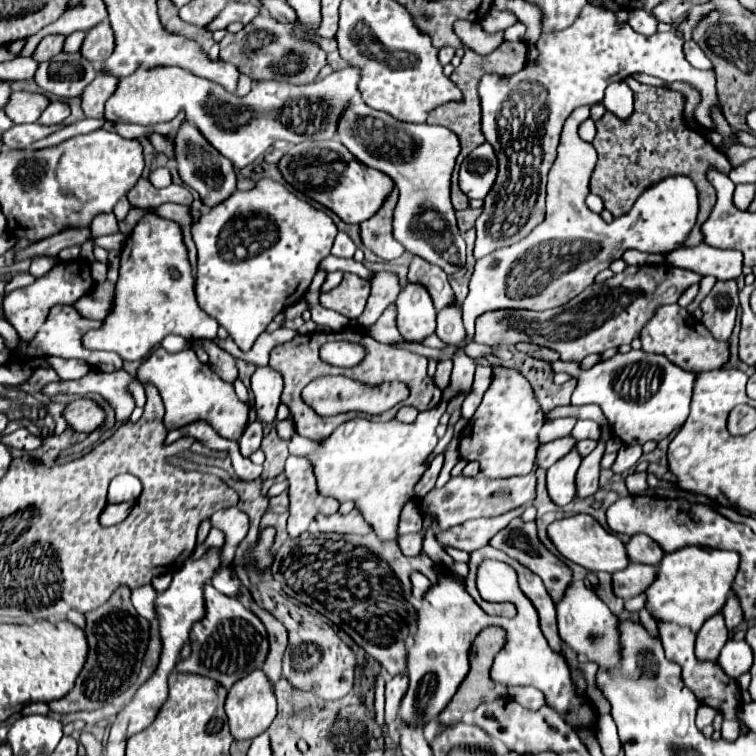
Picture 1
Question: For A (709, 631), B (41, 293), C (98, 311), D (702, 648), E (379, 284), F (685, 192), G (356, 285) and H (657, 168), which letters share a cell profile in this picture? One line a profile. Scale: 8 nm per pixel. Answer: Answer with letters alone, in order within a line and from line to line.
A D
B
C
E
F
G
H

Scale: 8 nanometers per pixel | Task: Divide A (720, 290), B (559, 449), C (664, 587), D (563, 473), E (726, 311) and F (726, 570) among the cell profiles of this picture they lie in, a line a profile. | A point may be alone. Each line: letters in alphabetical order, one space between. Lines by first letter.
A E
B
C F
D

